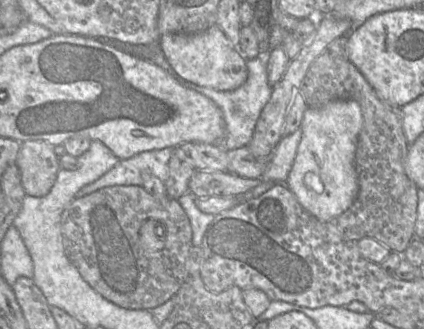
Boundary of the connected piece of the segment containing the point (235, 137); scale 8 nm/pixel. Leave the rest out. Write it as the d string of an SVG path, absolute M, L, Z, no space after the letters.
M258 57L246 61L248 77L245 83L235 90L219 91L181 81L186 87L193 89L214 101L221 109L226 124L225 136L215 146L225 150L233 150L247 146L255 131L256 124L264 106L270 99L272 87L268 81L266 63Z

